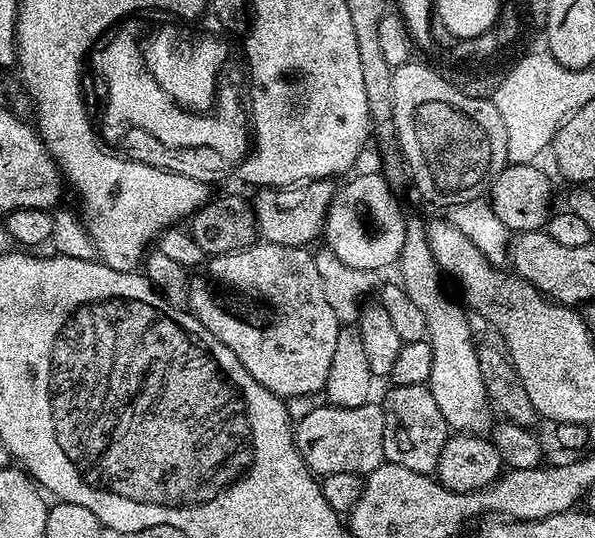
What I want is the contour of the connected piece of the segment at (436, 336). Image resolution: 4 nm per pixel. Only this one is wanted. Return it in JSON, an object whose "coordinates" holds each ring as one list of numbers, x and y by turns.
{"coordinates":[[409,218,406,222,406,241,402,241,399,267,400,286,404,288,406,297,410,297,410,301,414,301,414,305,418,305,418,309,422,309,422,314,426,317,427,340,434,353,434,365,430,369,426,385,430,393,434,393,434,402,438,404,438,409,442,409,442,417,446,417,453,432,487,432,493,422,493,412,490,410,486,385,482,385,482,369,478,369,477,344,472,343,469,312,459,302,451,303,440,284,442,272,434,261,434,253,430,253,428,228,423,218]]}

